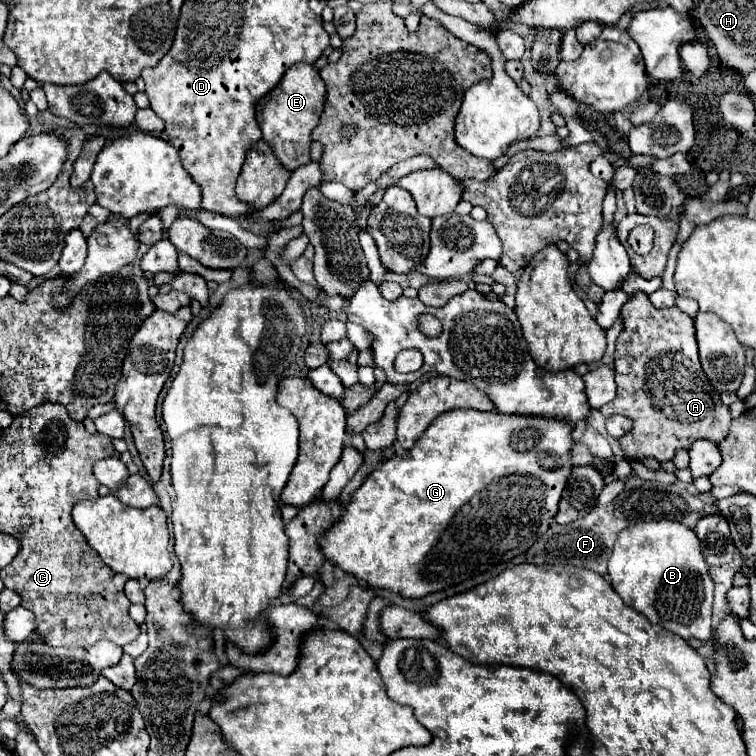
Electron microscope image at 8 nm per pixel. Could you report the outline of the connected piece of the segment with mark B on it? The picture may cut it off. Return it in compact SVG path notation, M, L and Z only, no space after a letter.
M660 520L660 522L640 522L636 526L628 526L616 538L612 556L608 560L608 574L612 588L620 594L626 606L642 612L652 624L660 624L666 630L688 638L698 638L702 642L712 638L712 590L714 582L708 572L708 564L702 556L700 540L692 528L674 522L674 520Z

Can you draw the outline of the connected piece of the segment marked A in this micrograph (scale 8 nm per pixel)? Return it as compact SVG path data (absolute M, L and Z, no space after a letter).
M636 292L622 306L620 316L624 330L616 342L618 394L600 412L604 416L620 414L634 422L630 434L618 438L624 454L632 460L652 456L664 462L672 460L680 446L688 448L698 438L722 442L732 416L700 366L694 320L676 306L652 306L644 292Z

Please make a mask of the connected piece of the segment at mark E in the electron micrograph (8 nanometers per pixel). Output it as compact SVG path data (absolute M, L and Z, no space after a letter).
M294 64L282 76L280 84L262 100L262 138L290 172L310 162L310 132L320 120L324 102L326 84L320 78L318 68L310 64Z

